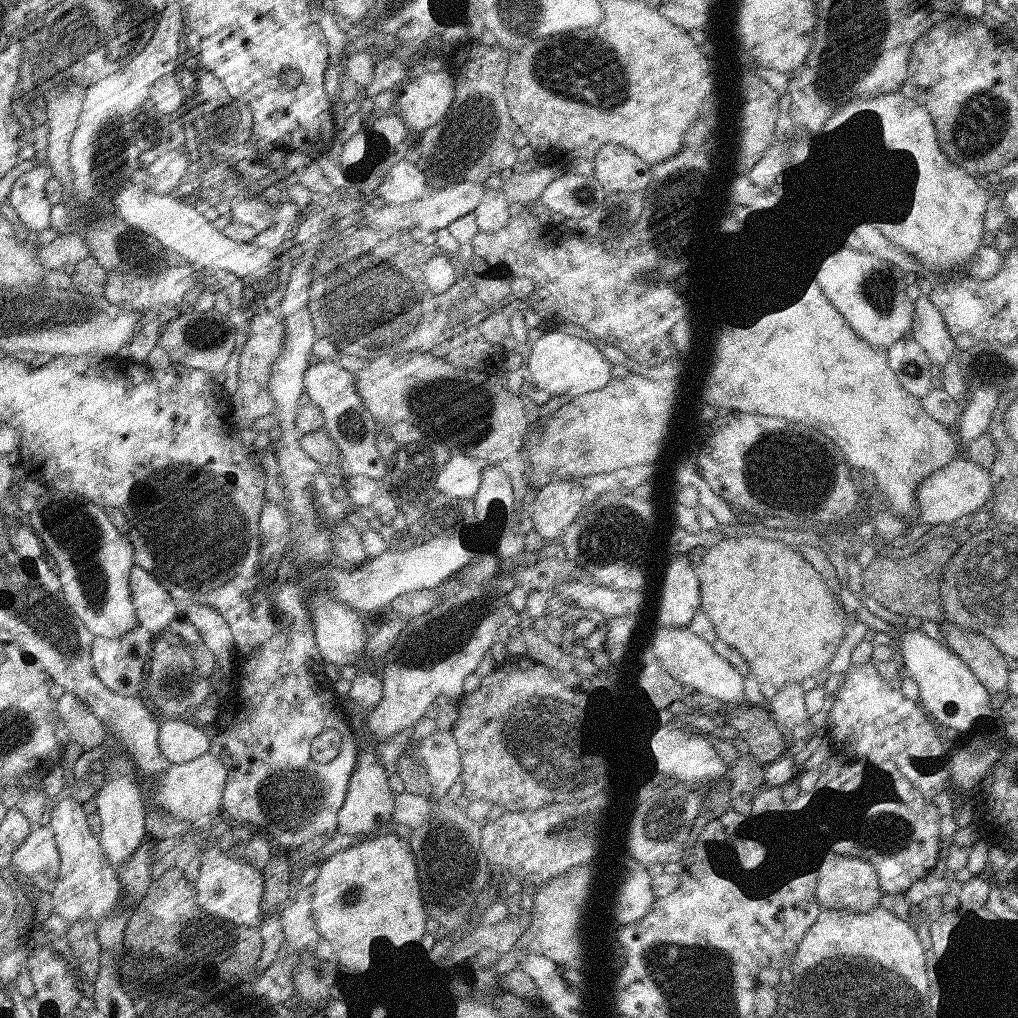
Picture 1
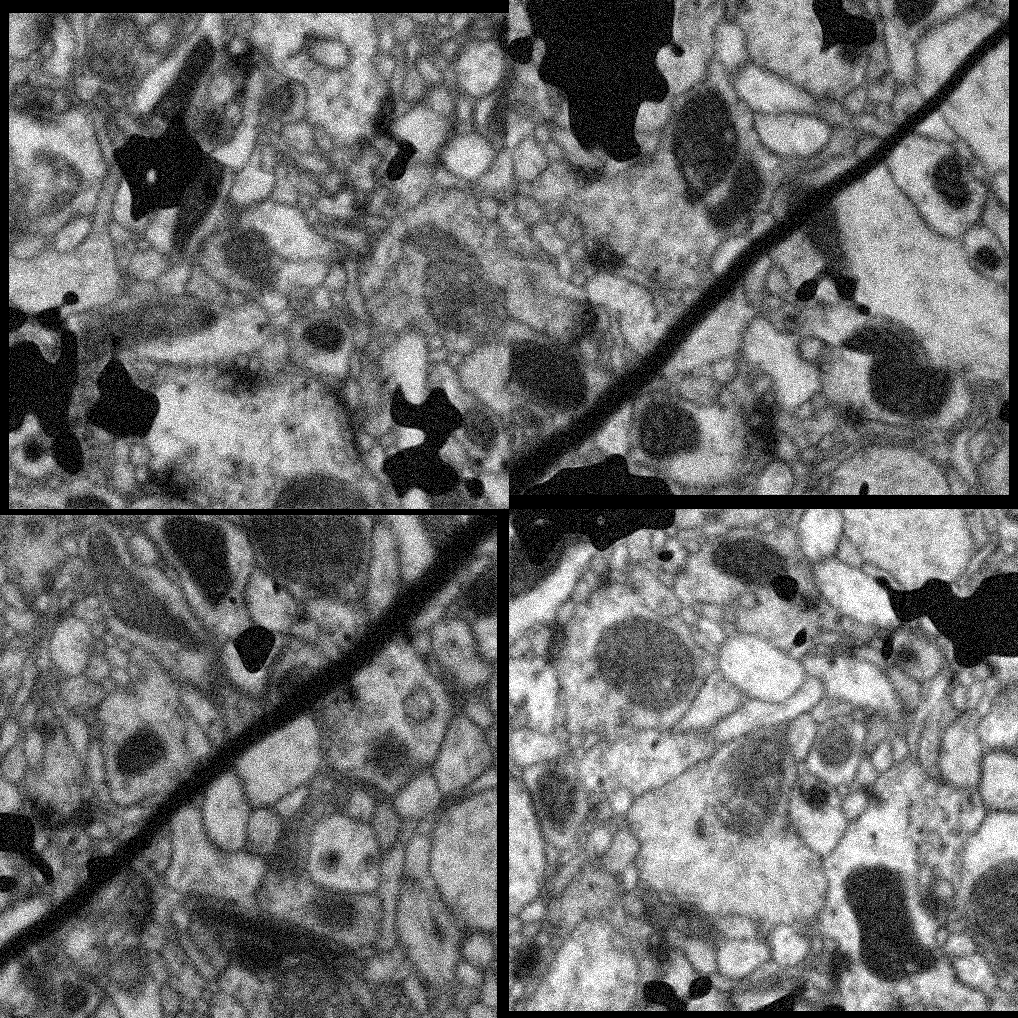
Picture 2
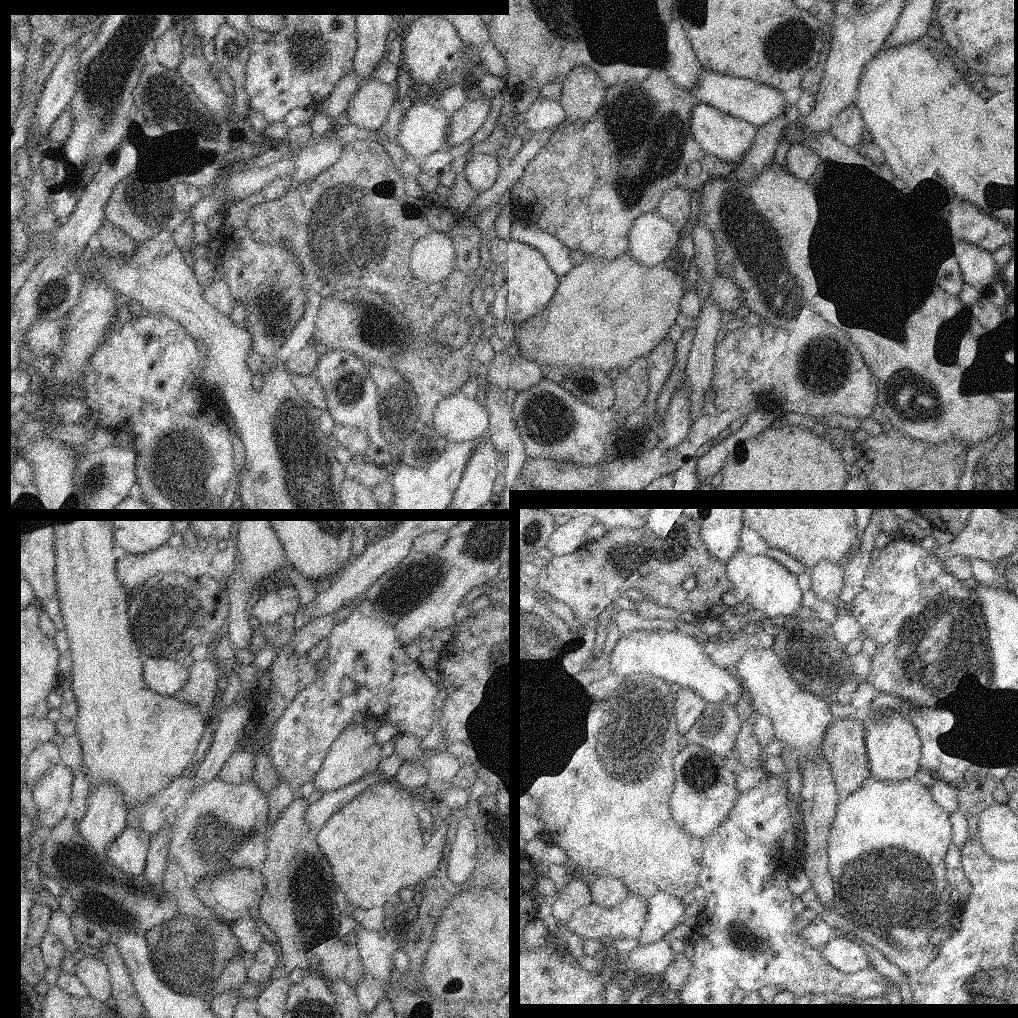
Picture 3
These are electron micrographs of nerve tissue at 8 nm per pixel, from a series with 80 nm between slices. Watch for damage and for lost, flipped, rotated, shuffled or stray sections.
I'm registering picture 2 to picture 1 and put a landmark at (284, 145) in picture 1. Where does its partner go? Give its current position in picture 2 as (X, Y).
(339, 123)

